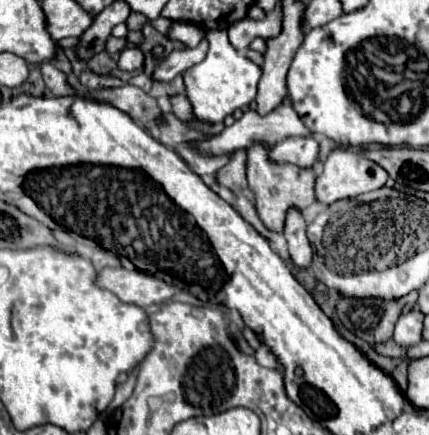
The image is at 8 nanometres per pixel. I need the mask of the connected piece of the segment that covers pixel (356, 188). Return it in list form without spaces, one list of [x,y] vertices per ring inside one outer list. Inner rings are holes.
[[[333,149],[323,165],[321,175],[315,181],[315,197],[319,203],[331,205],[339,199],[349,199],[349,197],[357,197],[357,195],[367,193],[367,191],[381,189],[385,185],[385,181],[387,181],[387,171],[383,167],[375,165],[373,161],[365,159],[359,153],[345,151],[345,149]]]

